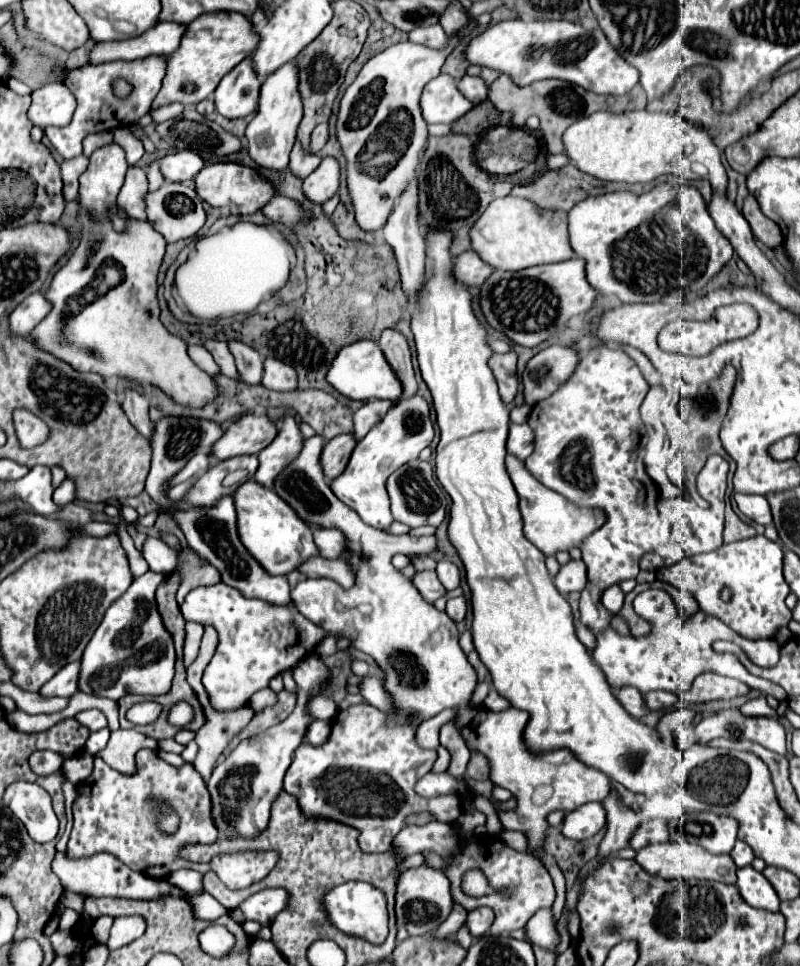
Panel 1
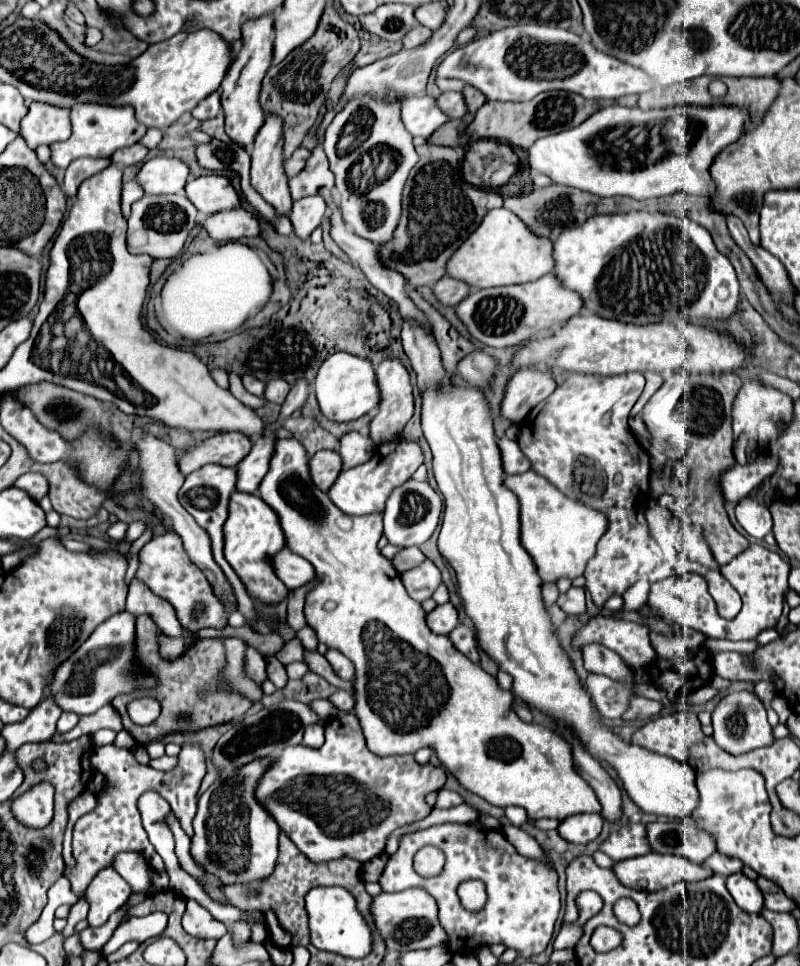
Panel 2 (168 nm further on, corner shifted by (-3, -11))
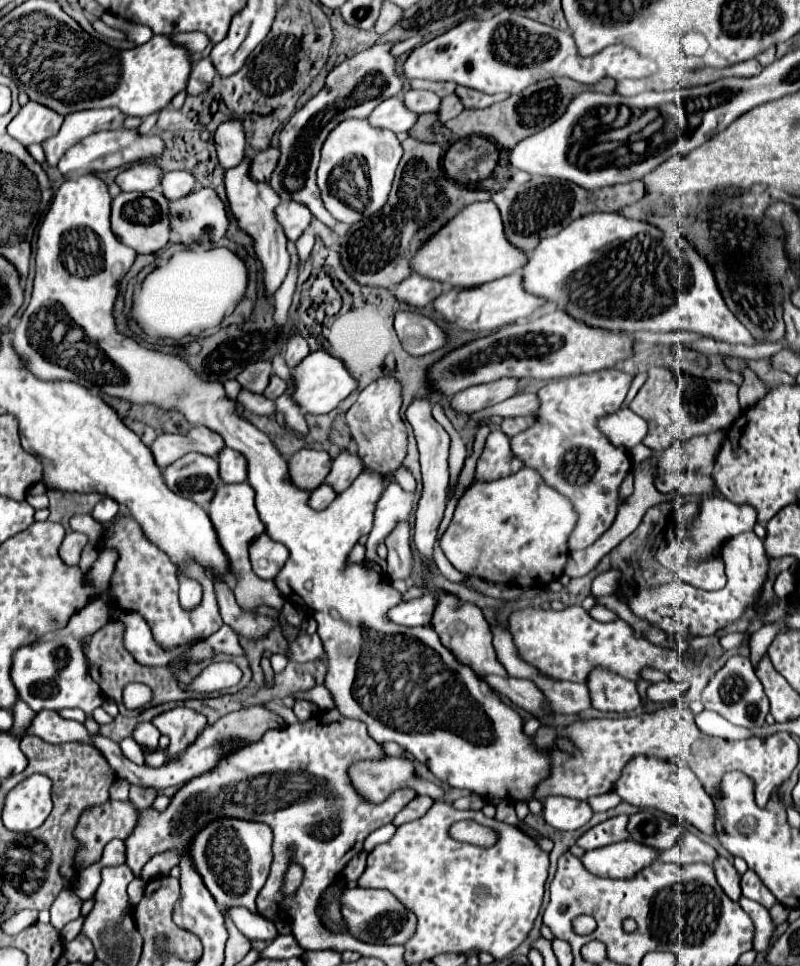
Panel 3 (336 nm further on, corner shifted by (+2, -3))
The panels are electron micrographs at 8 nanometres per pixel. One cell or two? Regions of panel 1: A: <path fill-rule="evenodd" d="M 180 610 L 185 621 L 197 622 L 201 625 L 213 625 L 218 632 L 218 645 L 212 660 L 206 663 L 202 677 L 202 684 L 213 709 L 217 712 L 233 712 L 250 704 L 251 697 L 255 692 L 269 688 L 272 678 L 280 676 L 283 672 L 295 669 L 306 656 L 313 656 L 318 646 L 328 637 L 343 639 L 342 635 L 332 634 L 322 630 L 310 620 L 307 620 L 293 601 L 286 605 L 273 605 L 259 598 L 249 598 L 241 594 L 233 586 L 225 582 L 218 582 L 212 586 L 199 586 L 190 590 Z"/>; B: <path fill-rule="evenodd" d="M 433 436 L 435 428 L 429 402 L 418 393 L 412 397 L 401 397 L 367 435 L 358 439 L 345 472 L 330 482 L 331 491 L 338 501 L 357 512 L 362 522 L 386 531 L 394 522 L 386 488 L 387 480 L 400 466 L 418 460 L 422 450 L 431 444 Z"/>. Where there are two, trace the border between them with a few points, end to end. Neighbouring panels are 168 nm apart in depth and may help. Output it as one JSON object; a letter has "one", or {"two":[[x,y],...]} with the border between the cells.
{"A":"one","B":"one"}

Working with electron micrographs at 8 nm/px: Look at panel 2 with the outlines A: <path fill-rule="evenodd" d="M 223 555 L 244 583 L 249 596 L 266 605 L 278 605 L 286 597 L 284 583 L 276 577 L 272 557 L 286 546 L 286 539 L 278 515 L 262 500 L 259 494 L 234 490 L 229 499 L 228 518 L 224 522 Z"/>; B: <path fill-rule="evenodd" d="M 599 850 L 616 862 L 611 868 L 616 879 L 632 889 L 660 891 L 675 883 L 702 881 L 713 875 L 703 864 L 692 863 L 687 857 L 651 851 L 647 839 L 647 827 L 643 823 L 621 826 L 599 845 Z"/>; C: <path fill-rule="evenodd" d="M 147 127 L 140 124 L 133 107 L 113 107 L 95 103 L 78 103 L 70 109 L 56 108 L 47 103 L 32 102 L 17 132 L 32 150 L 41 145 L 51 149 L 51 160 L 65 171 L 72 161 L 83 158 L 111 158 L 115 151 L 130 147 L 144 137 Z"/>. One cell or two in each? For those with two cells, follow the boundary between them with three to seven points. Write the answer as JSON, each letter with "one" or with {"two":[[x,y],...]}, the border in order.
{"A":"one","B":{"two":[[650,850],[644,854],[615,861]]},"C":{"two":[[69,109],[71,125],[69,135],[64,140],[52,142],[48,145]]}}

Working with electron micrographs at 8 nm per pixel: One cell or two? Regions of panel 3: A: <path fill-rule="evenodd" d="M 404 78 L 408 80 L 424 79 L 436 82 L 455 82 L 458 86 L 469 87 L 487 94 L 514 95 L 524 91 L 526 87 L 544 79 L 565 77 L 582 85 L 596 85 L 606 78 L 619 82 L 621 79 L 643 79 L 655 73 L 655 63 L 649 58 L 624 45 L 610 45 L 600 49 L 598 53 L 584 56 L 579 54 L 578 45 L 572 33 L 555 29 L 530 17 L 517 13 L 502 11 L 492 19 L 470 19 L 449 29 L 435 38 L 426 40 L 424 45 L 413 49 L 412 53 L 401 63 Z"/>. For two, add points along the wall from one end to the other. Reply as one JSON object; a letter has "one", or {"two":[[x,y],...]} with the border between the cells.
{"A":"one"}

